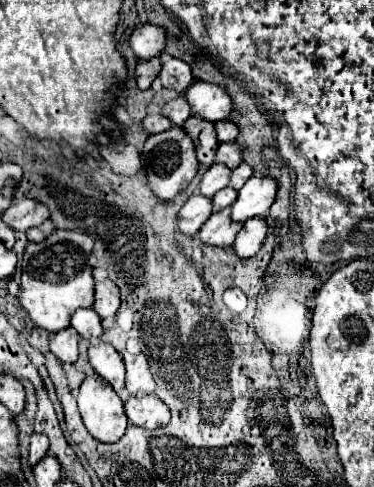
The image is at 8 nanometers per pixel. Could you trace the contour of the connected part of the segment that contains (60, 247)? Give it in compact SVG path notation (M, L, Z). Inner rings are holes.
M53 230L45 242L29 242L23 256L23 276L21 276L21 294L19 302L27 310L35 326L55 334L71 326L79 332L81 338L97 340L103 332L101 318L91 308L93 306L93 276L87 258L93 252L93 240L75 230ZM87 308L87 310L77 310ZM73 316L73 318L71 318Z

